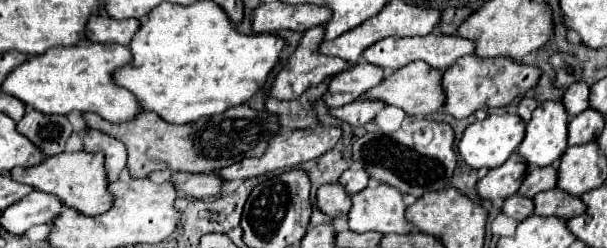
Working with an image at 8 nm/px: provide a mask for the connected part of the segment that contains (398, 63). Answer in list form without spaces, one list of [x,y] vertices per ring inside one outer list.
[[[431,33],[431,35],[425,35],[425,37],[393,37],[393,39],[383,39],[381,43],[373,43],[373,47],[367,47],[363,57],[365,61],[377,65],[377,67],[383,67],[387,71],[395,71],[395,69],[401,69],[405,67],[407,63],[411,61],[425,61],[429,63],[431,67],[435,69],[449,69],[459,57],[465,57],[465,55],[471,55],[475,53],[475,43],[465,39],[465,37],[459,37],[459,35],[443,35],[443,33]]]

